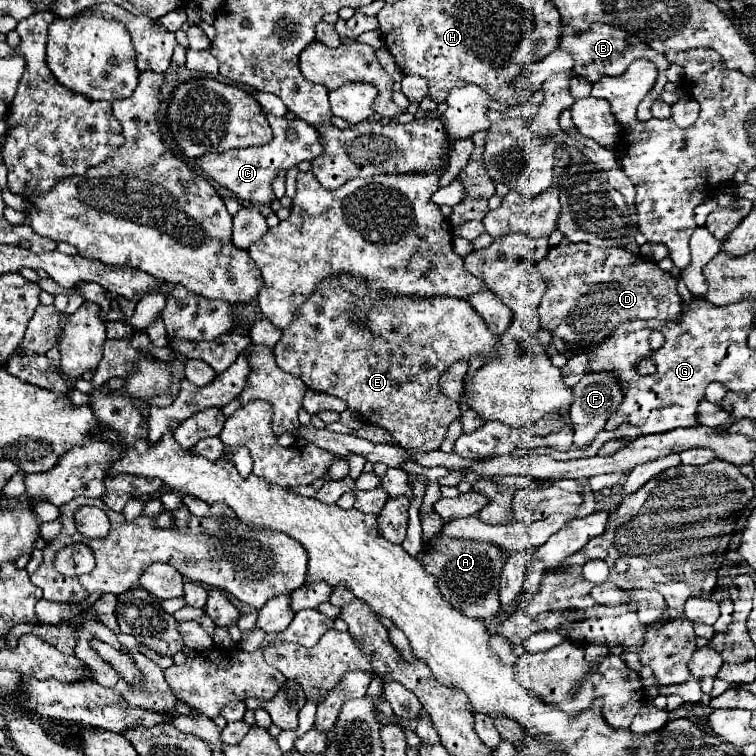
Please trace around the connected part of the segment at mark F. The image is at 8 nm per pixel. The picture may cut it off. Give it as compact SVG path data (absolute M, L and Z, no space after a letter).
M585 372L583 378L573 386L573 394L575 394L575 402L569 410L569 416L575 430L575 446L585 448L591 444L597 432L605 428L607 418L623 402L623 388L621 382L617 380L617 372L593 372L593 374Z

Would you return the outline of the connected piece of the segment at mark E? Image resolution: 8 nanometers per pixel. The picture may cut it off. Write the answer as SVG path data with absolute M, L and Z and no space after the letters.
M351 276L327 278L323 282L323 286L317 288L317 292L313 294L313 298L309 298L309 302L301 308L301 312L303 312L303 316L297 314L297 322L293 322L293 326L289 330L283 330L281 340L273 348L277 366L283 368L285 372L293 374L293 376L299 376L309 390L325 392L325 394L331 394L331 396L337 396L337 398L345 400L351 410L359 412L359 416L361 416L363 422L369 422L369 424L375 424L375 426L385 428L395 438L395 442L399 446L405 446L409 450L437 450L441 446L441 442L445 440L445 436L447 436L449 424L459 416L459 404L457 402L449 402L449 398L441 396L441 390L439 390L439 384L437 384L439 378L441 378L441 374L449 366L453 366L455 362L459 362L459 360L471 362L473 358L483 356L485 362L493 362L497 358L497 346L499 346L499 338L501 338L499 334L495 334L485 324L485 320L465 300L459 300L459 298L423 298L421 300L421 298L397 298L397 296L387 296L385 300L373 300L369 296L369 292L365 290L363 282L359 282L357 278L351 278Z

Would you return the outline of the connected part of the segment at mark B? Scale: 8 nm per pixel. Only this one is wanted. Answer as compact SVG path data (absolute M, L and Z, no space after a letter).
M606 25L592 27L588 32L580 36L564 35L561 39L560 46L564 50L571 50L571 55L574 59L573 72L577 76L583 76L583 78L591 80L591 82L597 82L597 78L601 78L601 76L617 76L617 74L622 74L629 64L636 59L645 58L645 60L653 62L657 66L657 82L653 84L653 88L649 90L649 94L641 100L639 110L637 110L637 118L639 120L649 120L651 118L651 104L663 92L663 84L667 82L665 70L667 70L669 62L665 60L663 54L655 52L647 44L639 41L637 36L627 34L624 30L616 29L614 26Z

